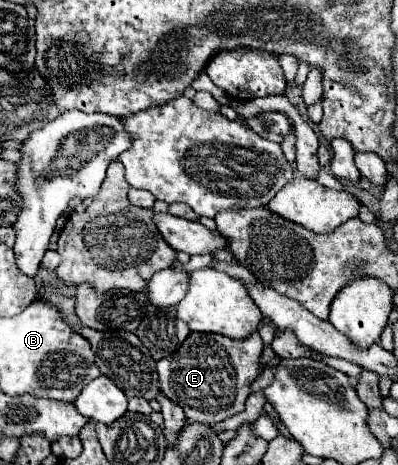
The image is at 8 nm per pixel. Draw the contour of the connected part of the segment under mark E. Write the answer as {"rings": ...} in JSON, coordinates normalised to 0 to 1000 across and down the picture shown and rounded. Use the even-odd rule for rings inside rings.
{"rings":[[[636,712],[616,729],[575,729],[545,716],[480,716],[440,763],[394,781],[405,841],[460,875],[475,905],[535,910],[606,888],[616,858],[626,854],[626,828],[646,811],[651,768],[661,759],[661,733],[651,712]]]}

